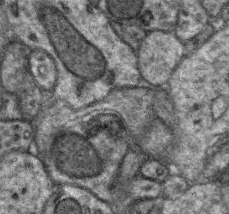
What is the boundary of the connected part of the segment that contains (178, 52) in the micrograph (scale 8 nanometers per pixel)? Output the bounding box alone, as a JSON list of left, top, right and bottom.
[137,32,185,88]

